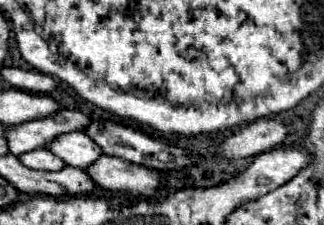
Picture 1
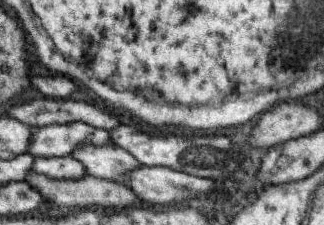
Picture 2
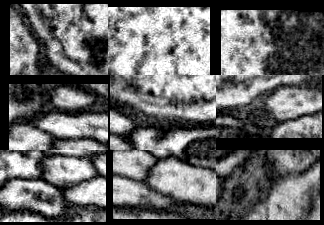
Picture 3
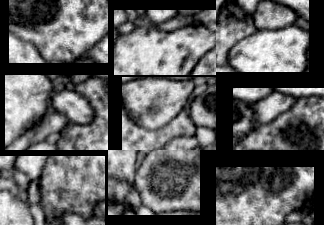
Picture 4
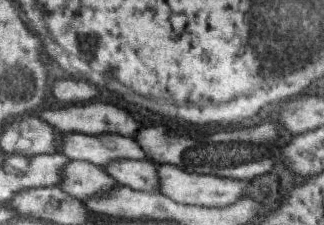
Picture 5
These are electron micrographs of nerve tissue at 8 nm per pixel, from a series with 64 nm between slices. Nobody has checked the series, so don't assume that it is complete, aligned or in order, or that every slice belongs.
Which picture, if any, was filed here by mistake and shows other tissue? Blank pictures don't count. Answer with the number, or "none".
4

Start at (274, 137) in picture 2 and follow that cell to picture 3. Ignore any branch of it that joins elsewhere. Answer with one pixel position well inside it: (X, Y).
(290, 103)

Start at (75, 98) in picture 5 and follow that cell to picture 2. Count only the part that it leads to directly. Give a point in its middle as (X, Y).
(58, 87)

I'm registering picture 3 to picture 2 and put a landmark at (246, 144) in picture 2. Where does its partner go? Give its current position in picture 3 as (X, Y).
(244, 125)

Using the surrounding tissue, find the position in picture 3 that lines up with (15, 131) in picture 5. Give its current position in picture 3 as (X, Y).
(23, 139)

